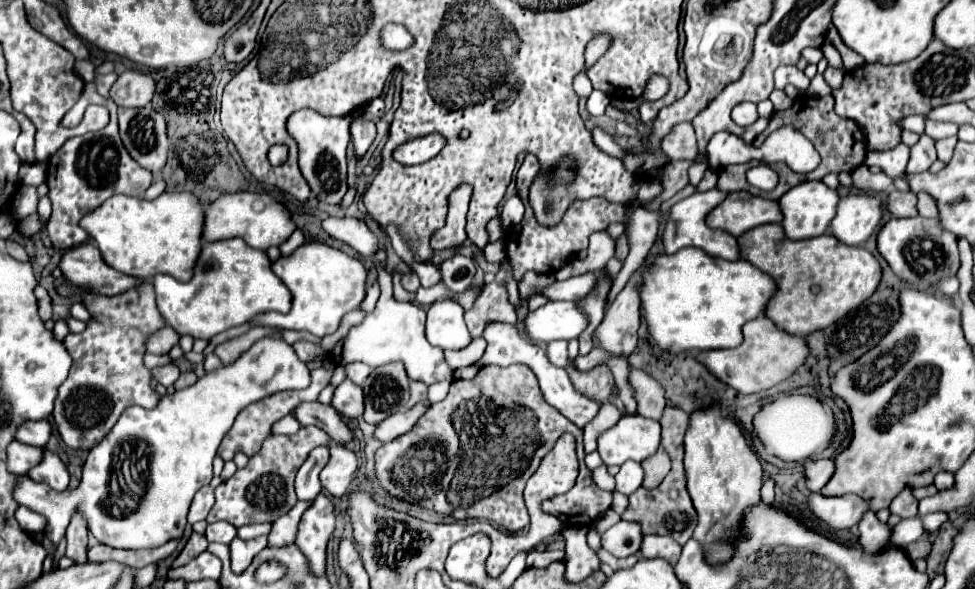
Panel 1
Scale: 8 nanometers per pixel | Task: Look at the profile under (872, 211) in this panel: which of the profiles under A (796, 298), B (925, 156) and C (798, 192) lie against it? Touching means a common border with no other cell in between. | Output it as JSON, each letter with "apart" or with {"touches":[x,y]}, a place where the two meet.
{"A":{"touches":[843,241]},"B":"apart","C":{"touches":[835,215]}}

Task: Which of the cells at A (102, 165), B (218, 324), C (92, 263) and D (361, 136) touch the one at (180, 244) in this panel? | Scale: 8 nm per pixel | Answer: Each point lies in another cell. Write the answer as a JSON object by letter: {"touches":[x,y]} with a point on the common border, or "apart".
{"A":{"touches":[99,207]},"B":{"touches":[179,279]},"C":{"touches":[114,267]},"D":"apart"}

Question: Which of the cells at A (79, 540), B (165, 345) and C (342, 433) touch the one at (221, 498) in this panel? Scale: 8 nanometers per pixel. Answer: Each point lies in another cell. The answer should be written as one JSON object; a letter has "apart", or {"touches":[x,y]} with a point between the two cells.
{"A":"apart","B":"apart","C":{"touches":[321,429]}}

